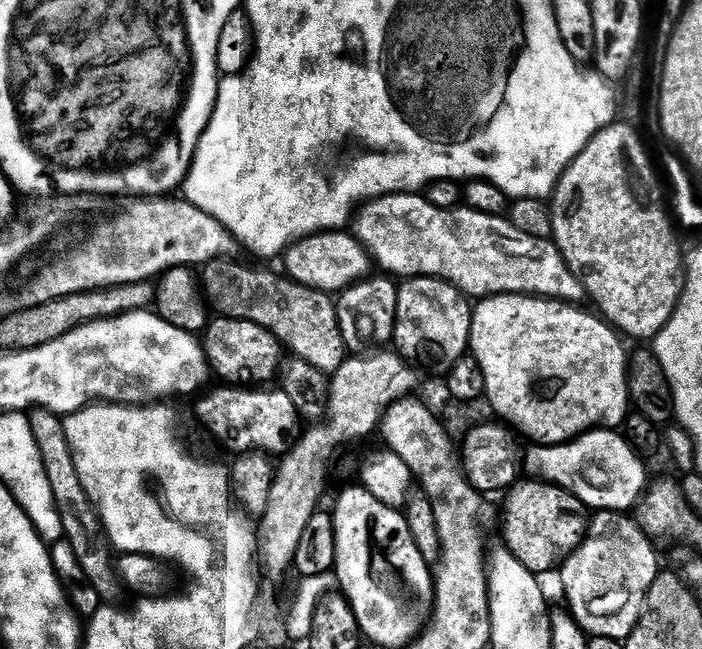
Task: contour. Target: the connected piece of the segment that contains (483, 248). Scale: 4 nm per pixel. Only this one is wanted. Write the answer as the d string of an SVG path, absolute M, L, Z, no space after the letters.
M393 194L369 199L367 203L355 213L354 225L355 224L356 229L354 229L354 235L356 239L368 249L371 259L373 261L376 259L377 262L385 268L385 270L383 270L385 273L391 274L396 278L439 276L441 280L451 281L456 288L460 289L460 291L469 298L487 298L489 296L501 296L503 294L523 294L526 296L543 296L545 298L553 298L565 302L576 302L579 301L579 296L582 296L582 285L579 278L569 270L568 263L562 258L562 254L555 243L553 243L551 239L539 240L532 236L521 235L520 231L512 224L511 219L505 218L503 215L476 212L474 209L467 206L439 208L431 204L427 198L420 194Z

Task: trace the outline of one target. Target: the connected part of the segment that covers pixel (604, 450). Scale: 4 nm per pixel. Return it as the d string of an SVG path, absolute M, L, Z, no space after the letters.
M592 429L566 444L536 444L526 456L529 475L539 476L572 492L594 512L626 512L639 503L648 486L643 462L628 438L613 429Z

